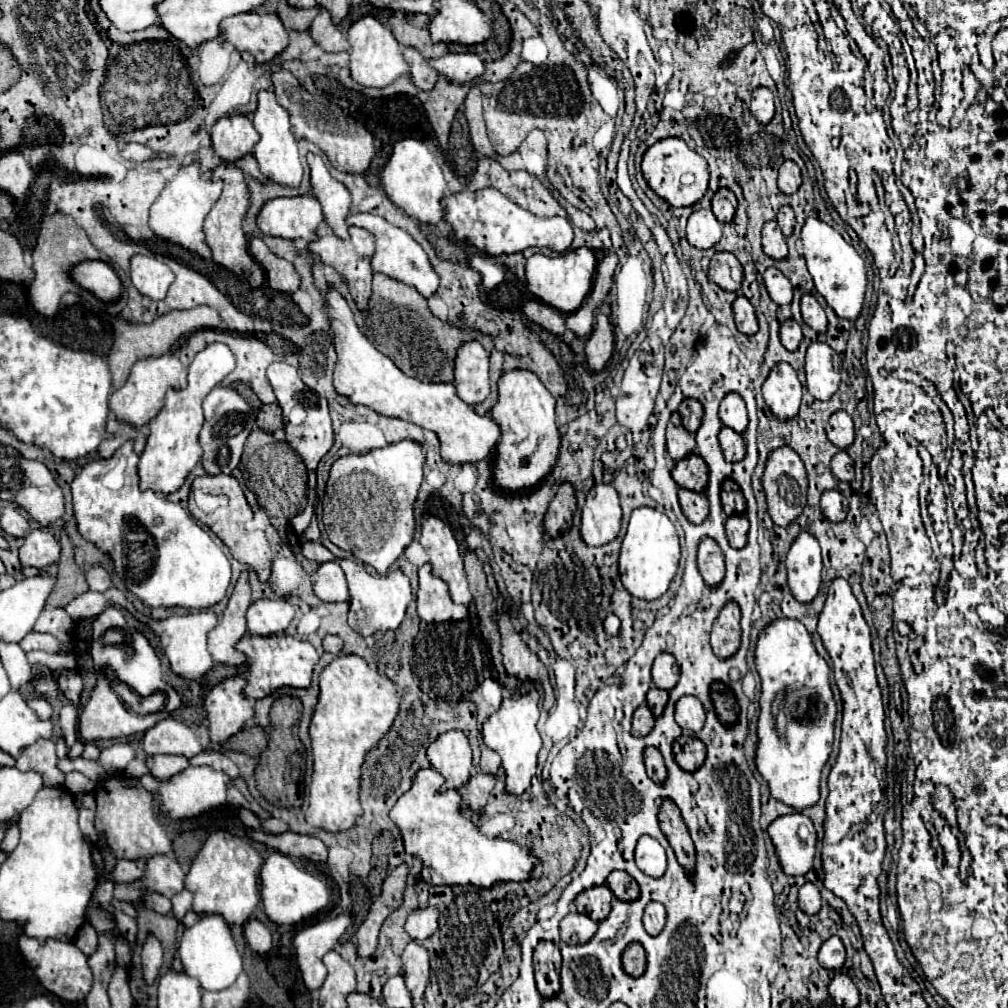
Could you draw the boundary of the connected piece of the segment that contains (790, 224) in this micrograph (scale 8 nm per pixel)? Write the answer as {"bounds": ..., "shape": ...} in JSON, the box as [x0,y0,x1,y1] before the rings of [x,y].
{"bounds":[777,205,795,237],"shape":[[[783,205],[783,207],[779,209],[779,213],[777,213],[777,223],[779,223],[779,227],[781,227],[781,231],[783,231],[785,237],[789,237],[789,235],[793,233],[795,213],[793,213],[791,205]]]}

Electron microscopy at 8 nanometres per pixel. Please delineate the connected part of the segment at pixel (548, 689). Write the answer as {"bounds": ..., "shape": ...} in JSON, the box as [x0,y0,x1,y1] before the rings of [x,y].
{"bounds":[499,613,555,709],"shape":[[[503,613],[499,617],[499,633],[501,633],[501,653],[503,653],[503,665],[509,675],[515,675],[517,679],[531,679],[543,687],[543,709],[551,709],[555,703],[555,693],[549,681],[549,673],[545,663],[527,647],[527,643],[521,639],[521,635],[515,631],[515,627],[509,621],[509,615]]]}

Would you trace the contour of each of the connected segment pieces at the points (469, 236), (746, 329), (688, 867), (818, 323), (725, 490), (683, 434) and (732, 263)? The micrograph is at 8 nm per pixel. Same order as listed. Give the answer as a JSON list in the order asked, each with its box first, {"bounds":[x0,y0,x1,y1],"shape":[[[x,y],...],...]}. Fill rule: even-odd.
[{"bounds":[443,189,573,255],"shape":[[[479,189],[479,191],[463,191],[443,199],[445,221],[453,227],[459,239],[473,243],[477,249],[489,255],[509,255],[523,251],[527,247],[547,247],[553,251],[567,251],[573,241],[573,227],[563,217],[537,217],[531,211],[525,211],[517,203],[509,201],[497,189]]]},{"bounds":[733,295,757,335],"shape":[[[739,295],[735,301],[733,301],[733,313],[735,313],[735,325],[739,329],[739,333],[745,333],[745,335],[755,335],[757,333],[757,317],[755,317],[755,309],[753,305],[749,303],[747,297]]]},{"bounds":[659,801,695,877],"shape":[[[665,801],[661,811],[659,811],[659,825],[665,837],[669,839],[677,861],[681,867],[685,867],[685,873],[693,877],[693,867],[695,867],[695,847],[689,837],[689,831],[685,827],[685,821],[681,819],[681,813],[673,801]]]},{"bounds":[801,295,827,333],"shape":[[[803,295],[801,299],[801,313],[803,313],[803,321],[815,329],[817,333],[827,333],[827,317],[823,307],[817,303],[817,299],[813,295]]]},{"bounds":[721,479,747,515],"shape":[[[725,479],[721,485],[721,503],[727,515],[743,515],[747,509],[747,503],[739,485],[731,479]]]},{"bounds":[667,413,695,463],"shape":[[[673,413],[667,425],[667,451],[675,463],[695,451],[695,437],[681,425],[679,413]]]},{"bounds":[709,253,743,291],"shape":[[[715,253],[709,265],[709,279],[723,291],[739,291],[743,283],[743,265],[733,253]]]}]

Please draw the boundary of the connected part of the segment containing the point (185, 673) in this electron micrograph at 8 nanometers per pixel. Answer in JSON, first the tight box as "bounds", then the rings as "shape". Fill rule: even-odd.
{"bounds":[103,587,219,679],"shape":[[[115,587],[107,589],[103,595],[105,595],[105,599],[107,599],[109,603],[121,605],[121,607],[129,609],[133,615],[139,615],[139,621],[147,623],[147,625],[159,635],[161,645],[163,645],[163,649],[165,649],[165,655],[167,655],[167,659],[169,659],[169,663],[171,663],[171,669],[173,669],[177,675],[181,675],[181,677],[185,677],[185,679],[201,679],[201,677],[213,667],[213,659],[211,659],[211,655],[209,655],[209,651],[207,651],[207,633],[209,633],[209,631],[217,625],[217,621],[219,621],[219,617],[217,617],[215,613],[211,613],[211,611],[195,611],[195,613],[191,613],[191,615],[169,615],[167,619],[159,619],[159,621],[157,621],[157,619],[153,619],[153,617],[149,617],[149,615],[139,613],[139,611],[133,607],[133,603],[127,599],[127,595],[125,595],[123,591],[115,589]]]}

